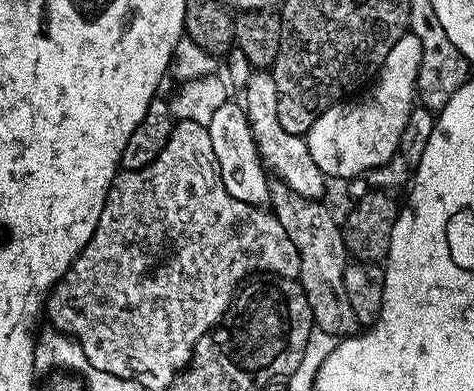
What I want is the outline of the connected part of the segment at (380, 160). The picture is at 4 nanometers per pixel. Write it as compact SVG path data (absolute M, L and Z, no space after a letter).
M412 32L404 33L402 39L390 47L390 55L386 55L379 73L363 92L339 101L314 119L306 140L310 159L318 163L325 178L363 178L371 169L382 167L399 154L402 130L418 101L416 84L421 63L422 43L418 43Z

